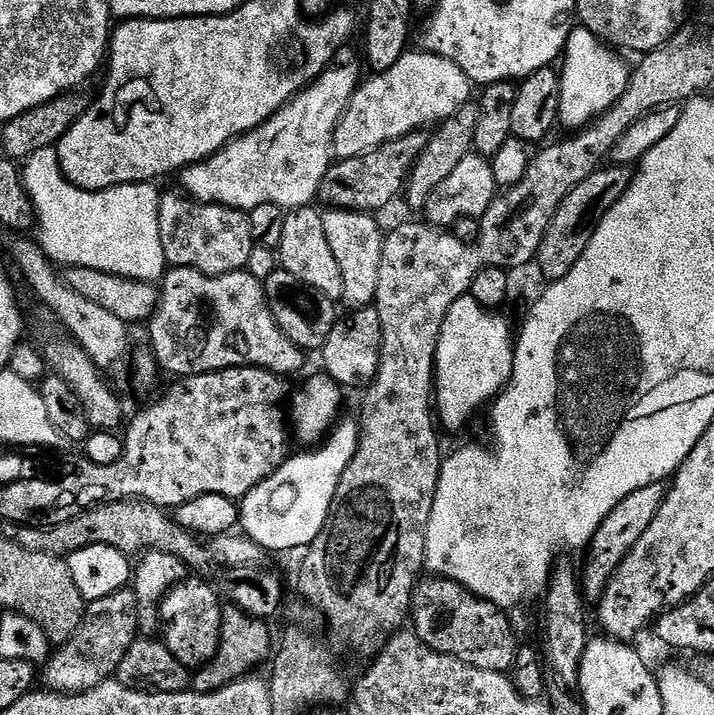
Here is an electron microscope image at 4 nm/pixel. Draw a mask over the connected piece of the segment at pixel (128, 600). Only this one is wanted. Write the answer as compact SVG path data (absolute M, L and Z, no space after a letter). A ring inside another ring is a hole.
M131 587L123 588L106 598L91 601L87 605L84 621L78 631L67 644L59 645L43 665L43 687L49 692L65 694L94 690L94 686L104 684L115 677L122 658L126 658L126 650L130 650L139 632L138 602Z

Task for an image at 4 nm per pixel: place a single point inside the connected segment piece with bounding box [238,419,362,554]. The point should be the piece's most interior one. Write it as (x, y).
(288, 510)

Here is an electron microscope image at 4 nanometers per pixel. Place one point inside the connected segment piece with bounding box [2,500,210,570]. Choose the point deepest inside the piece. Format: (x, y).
(133, 527)

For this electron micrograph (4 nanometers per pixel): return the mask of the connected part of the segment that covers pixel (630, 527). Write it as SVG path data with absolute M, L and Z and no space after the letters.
M664 482L642 486L642 490L634 490L634 494L622 498L620 505L604 519L590 545L592 557L589 558L588 565L582 568L582 592L589 601L603 600L604 592L612 583L612 578L619 570L620 564L630 554L630 550L638 542L638 538L642 538L642 534L646 534L650 522L654 522L654 518L662 510L669 491L669 485Z

